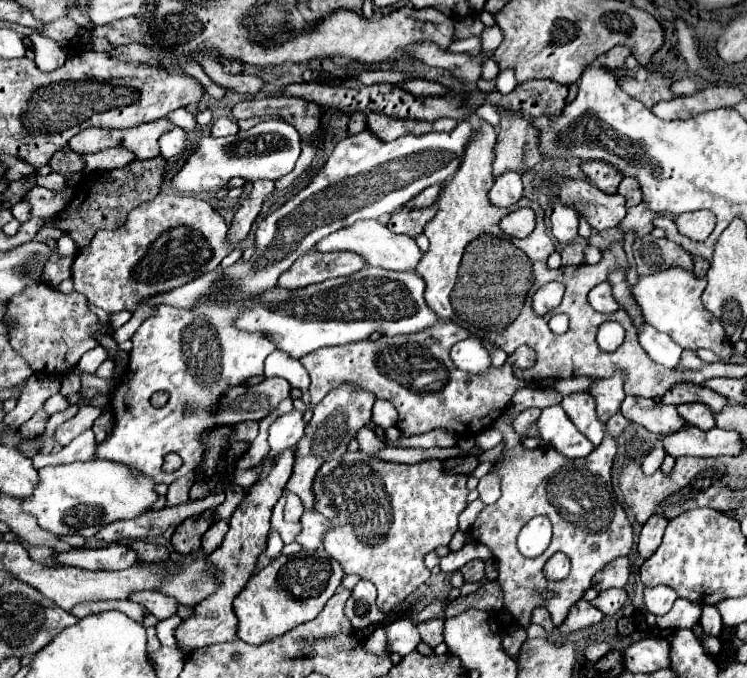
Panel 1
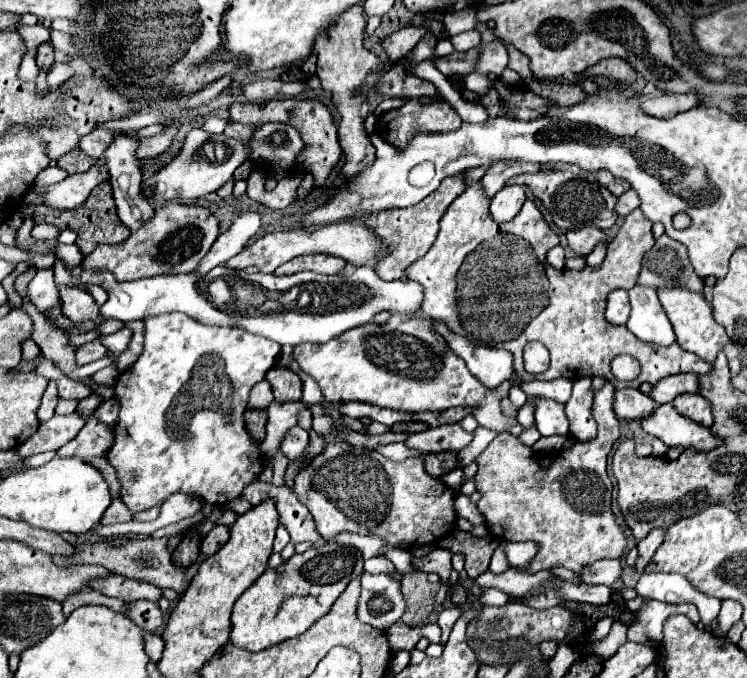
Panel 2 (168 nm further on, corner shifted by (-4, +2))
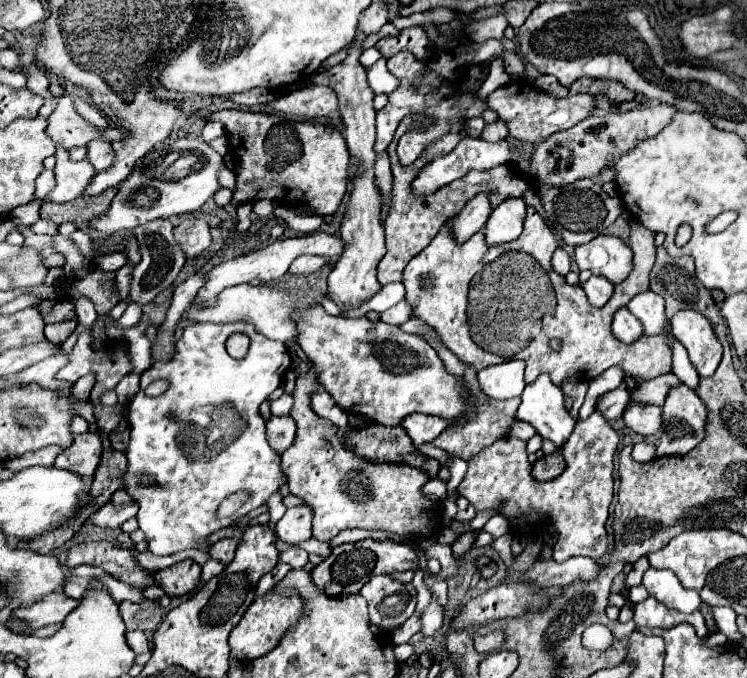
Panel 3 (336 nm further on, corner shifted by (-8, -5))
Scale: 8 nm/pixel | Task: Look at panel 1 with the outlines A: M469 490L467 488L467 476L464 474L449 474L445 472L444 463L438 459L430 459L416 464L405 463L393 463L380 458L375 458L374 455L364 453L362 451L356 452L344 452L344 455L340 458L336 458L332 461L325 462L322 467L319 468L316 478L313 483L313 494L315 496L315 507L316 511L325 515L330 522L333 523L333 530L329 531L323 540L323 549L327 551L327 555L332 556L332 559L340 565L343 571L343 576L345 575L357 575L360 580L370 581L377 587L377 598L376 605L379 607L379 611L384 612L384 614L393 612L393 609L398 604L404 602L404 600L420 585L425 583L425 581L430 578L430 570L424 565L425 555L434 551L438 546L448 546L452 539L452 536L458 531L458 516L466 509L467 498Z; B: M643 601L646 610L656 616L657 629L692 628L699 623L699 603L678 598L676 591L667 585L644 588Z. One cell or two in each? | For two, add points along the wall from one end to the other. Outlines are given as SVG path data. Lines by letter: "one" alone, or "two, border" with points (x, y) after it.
A: one
B: two, border (678, 598), (667, 612), (656, 617)

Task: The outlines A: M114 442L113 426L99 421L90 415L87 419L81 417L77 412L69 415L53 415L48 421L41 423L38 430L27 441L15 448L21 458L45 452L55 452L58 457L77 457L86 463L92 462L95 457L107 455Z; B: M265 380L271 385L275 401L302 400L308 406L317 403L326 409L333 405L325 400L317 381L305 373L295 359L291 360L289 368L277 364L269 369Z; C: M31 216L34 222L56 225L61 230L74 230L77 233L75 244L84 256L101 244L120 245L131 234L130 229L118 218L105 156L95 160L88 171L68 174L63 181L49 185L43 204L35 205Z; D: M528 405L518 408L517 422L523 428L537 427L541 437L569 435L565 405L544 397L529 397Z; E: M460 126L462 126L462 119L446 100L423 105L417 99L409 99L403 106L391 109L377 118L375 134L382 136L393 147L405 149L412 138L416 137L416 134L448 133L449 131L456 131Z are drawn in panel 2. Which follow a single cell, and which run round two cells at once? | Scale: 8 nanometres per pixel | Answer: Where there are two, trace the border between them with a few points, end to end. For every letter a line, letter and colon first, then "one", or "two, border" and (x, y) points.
A: two, border (87, 419), (71, 439), (54, 451)
B: two, border (289, 367), (301, 381), (301, 399)
C: two, border (108, 180), (100, 182), (81, 204), (73, 208), (55, 208), (43, 204)
D: two, border (536, 397), (531, 402), (535, 425)
E: one

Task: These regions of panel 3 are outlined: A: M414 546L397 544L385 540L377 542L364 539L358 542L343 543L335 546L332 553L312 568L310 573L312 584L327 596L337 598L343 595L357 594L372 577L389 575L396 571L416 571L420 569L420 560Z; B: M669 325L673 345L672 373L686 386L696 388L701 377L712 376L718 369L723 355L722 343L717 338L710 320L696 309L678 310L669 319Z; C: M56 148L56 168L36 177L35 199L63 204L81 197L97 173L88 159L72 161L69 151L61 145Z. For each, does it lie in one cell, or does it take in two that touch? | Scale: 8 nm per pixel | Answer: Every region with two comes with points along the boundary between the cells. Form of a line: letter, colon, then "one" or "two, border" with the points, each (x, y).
A: one
B: two, border (672, 338), (685, 349), (689, 361), (701, 376)
C: two, border (53, 169), (54, 185), (42, 198), (43, 200)

